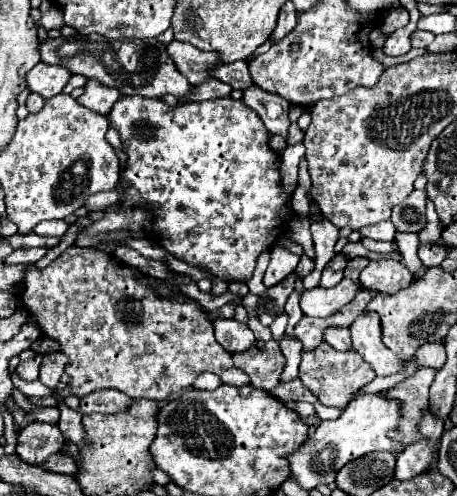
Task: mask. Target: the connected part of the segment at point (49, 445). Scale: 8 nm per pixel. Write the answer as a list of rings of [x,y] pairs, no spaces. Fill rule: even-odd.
[[[31,422],[19,432],[17,456],[27,464],[41,464],[51,454],[59,452],[63,444],[65,444],[65,438],[55,424]]]

